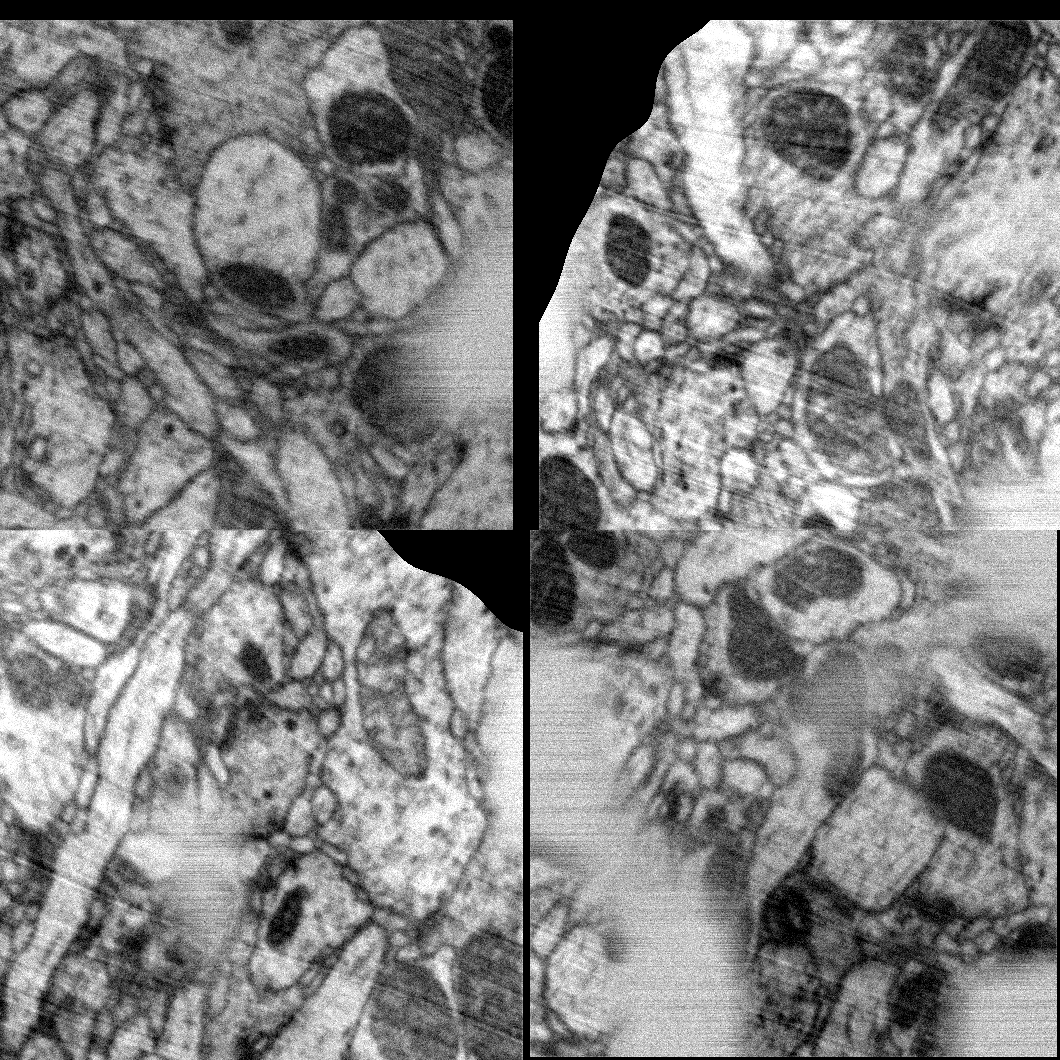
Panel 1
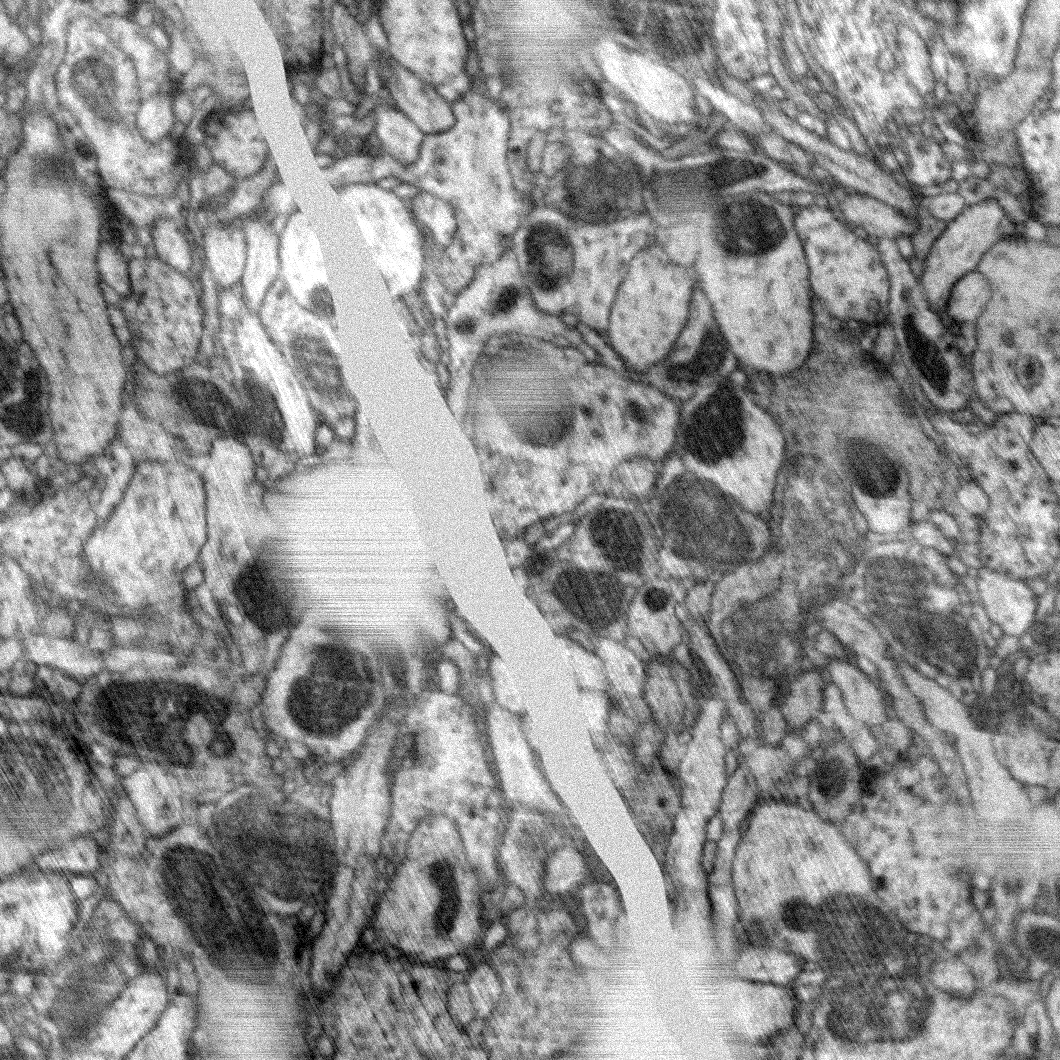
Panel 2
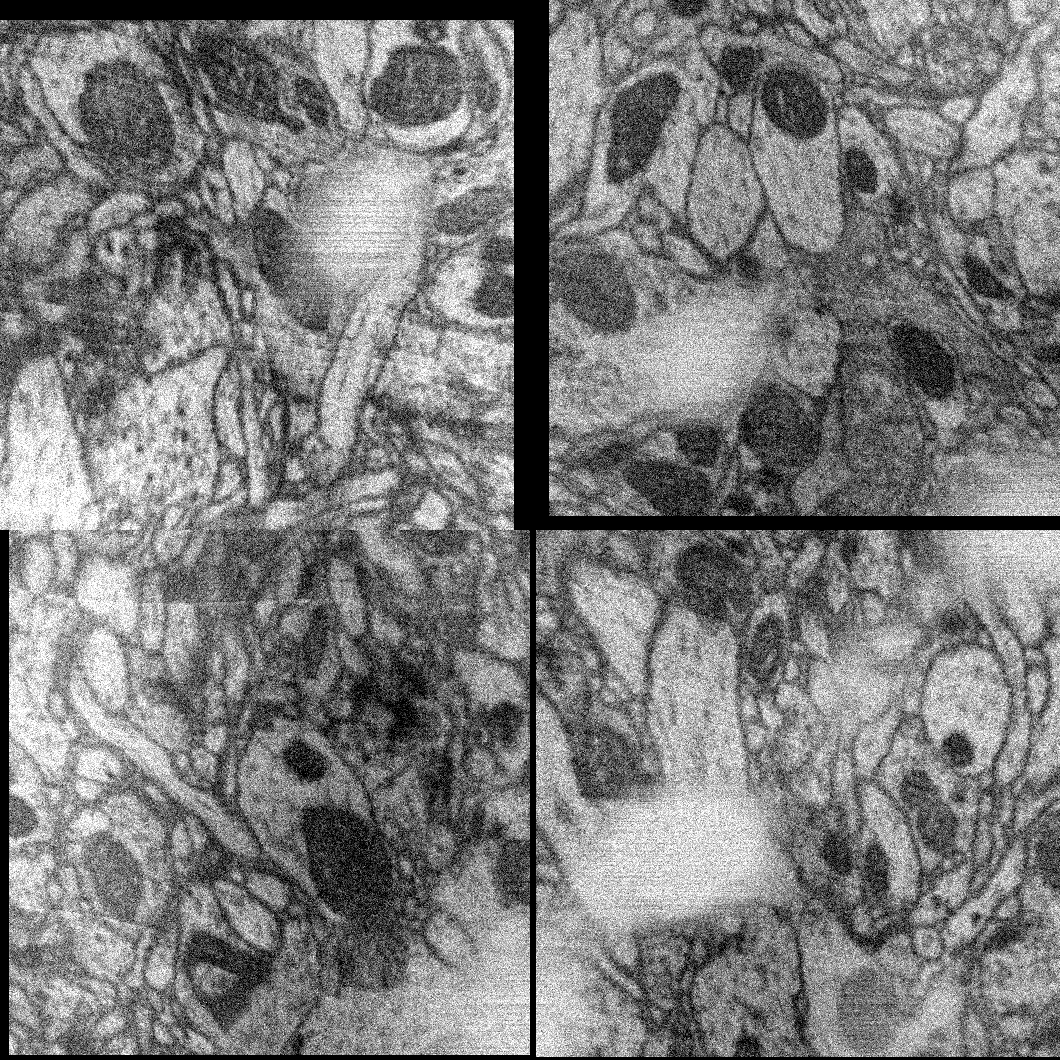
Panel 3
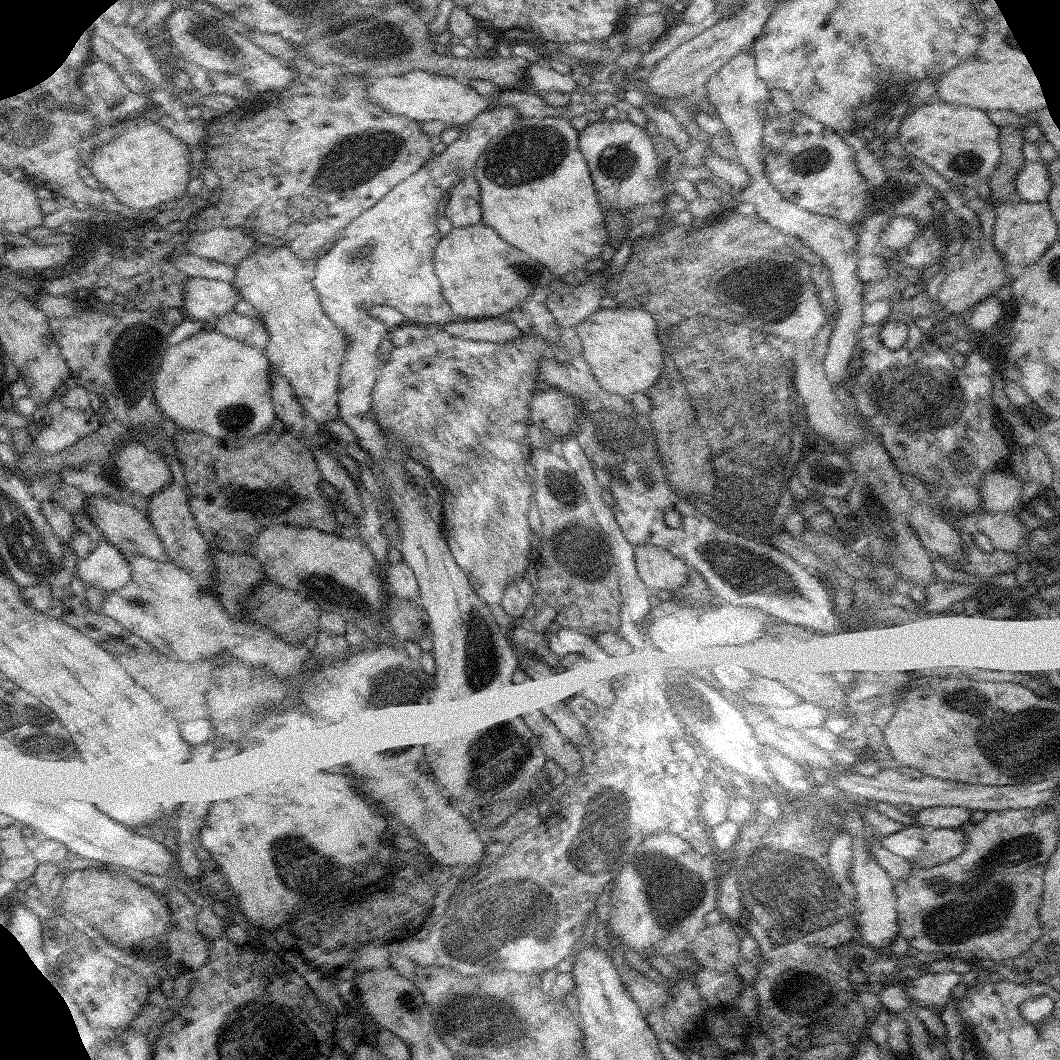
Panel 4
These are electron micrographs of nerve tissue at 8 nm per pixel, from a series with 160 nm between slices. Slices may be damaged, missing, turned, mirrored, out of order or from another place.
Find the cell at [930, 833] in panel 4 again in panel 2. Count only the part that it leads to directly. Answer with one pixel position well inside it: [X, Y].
[759, 1013]

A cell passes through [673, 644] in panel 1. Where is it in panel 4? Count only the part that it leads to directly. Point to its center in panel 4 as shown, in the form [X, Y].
[566, 641]

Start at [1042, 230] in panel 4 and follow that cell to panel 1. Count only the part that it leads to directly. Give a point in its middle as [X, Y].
[710, 319]

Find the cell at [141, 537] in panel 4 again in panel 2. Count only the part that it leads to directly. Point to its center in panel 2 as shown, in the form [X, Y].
[172, 247]

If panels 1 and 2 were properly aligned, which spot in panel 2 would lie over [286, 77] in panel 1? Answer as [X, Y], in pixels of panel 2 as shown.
[799, 445]

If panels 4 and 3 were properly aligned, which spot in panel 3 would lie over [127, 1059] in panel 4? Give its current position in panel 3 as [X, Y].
[1, 43]

